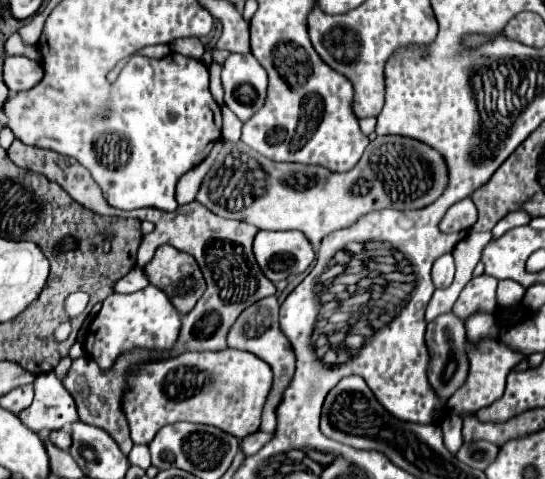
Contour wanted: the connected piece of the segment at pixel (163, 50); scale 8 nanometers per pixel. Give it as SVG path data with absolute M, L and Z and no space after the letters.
M159 44L159 46L147 46L147 48L141 48L137 54L141 56L149 56L149 58L161 58L161 56L167 56L171 50L167 44Z

